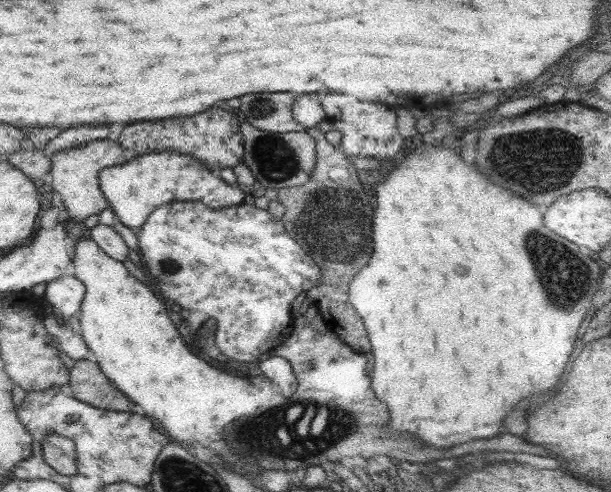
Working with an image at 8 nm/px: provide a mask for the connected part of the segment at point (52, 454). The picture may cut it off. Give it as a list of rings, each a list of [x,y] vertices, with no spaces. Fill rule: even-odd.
[[[55,433],[47,435],[41,445],[41,456],[57,474],[71,476],[76,473],[76,448],[70,438]]]

